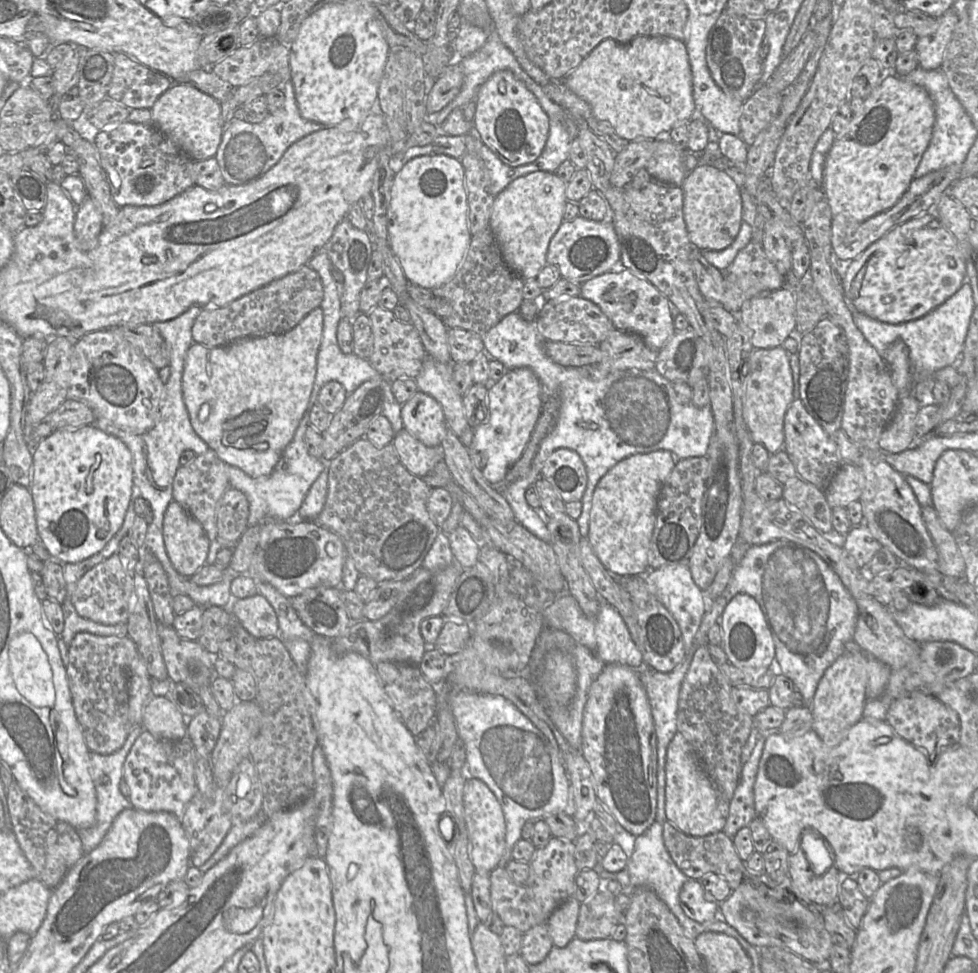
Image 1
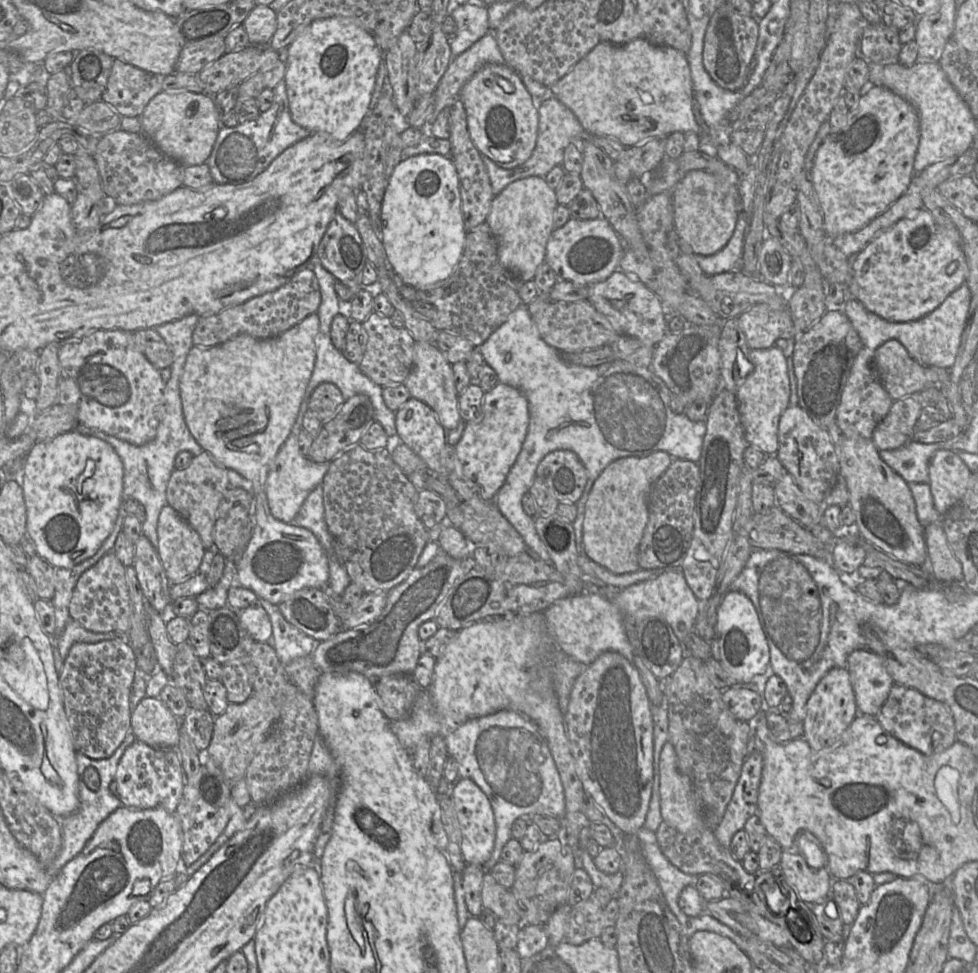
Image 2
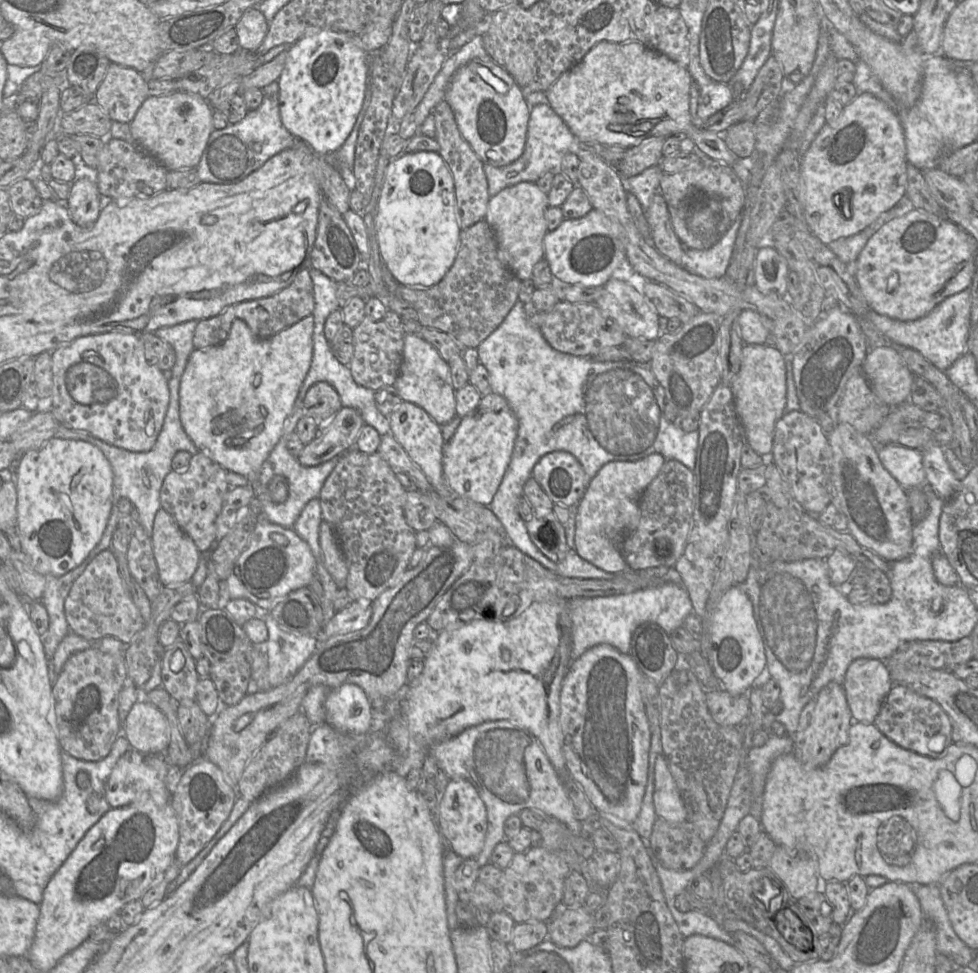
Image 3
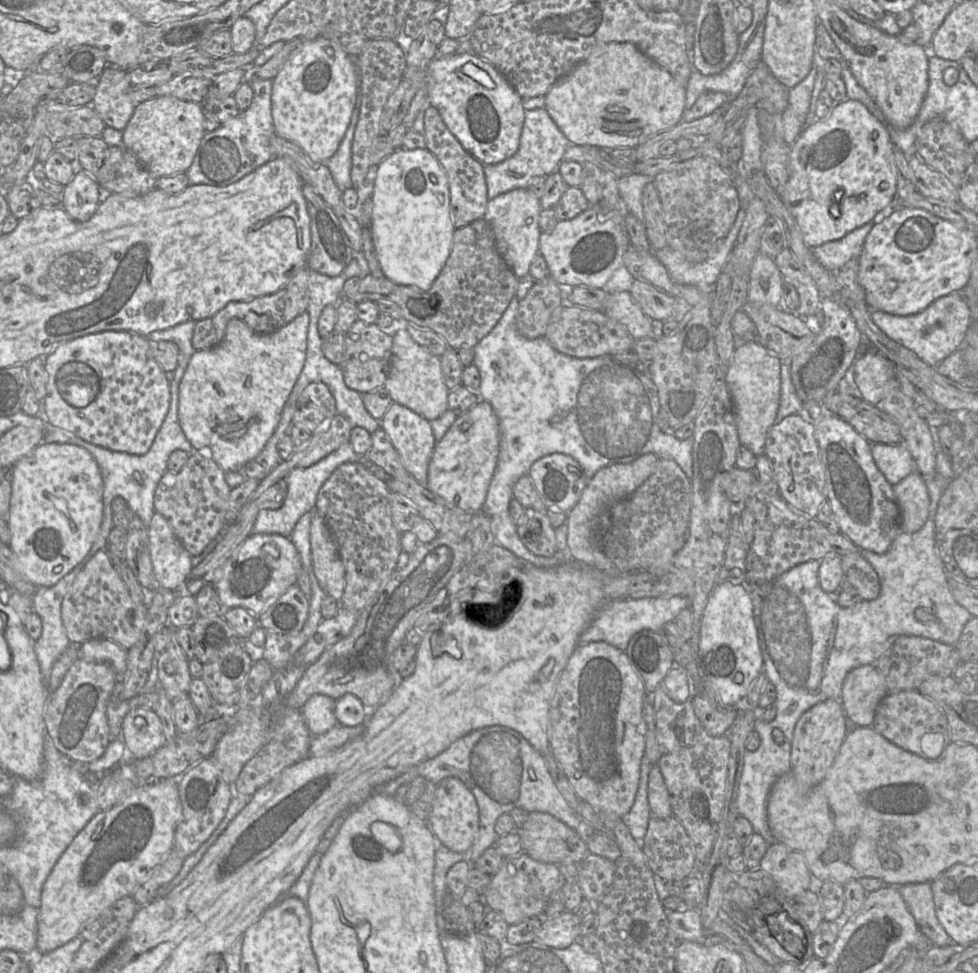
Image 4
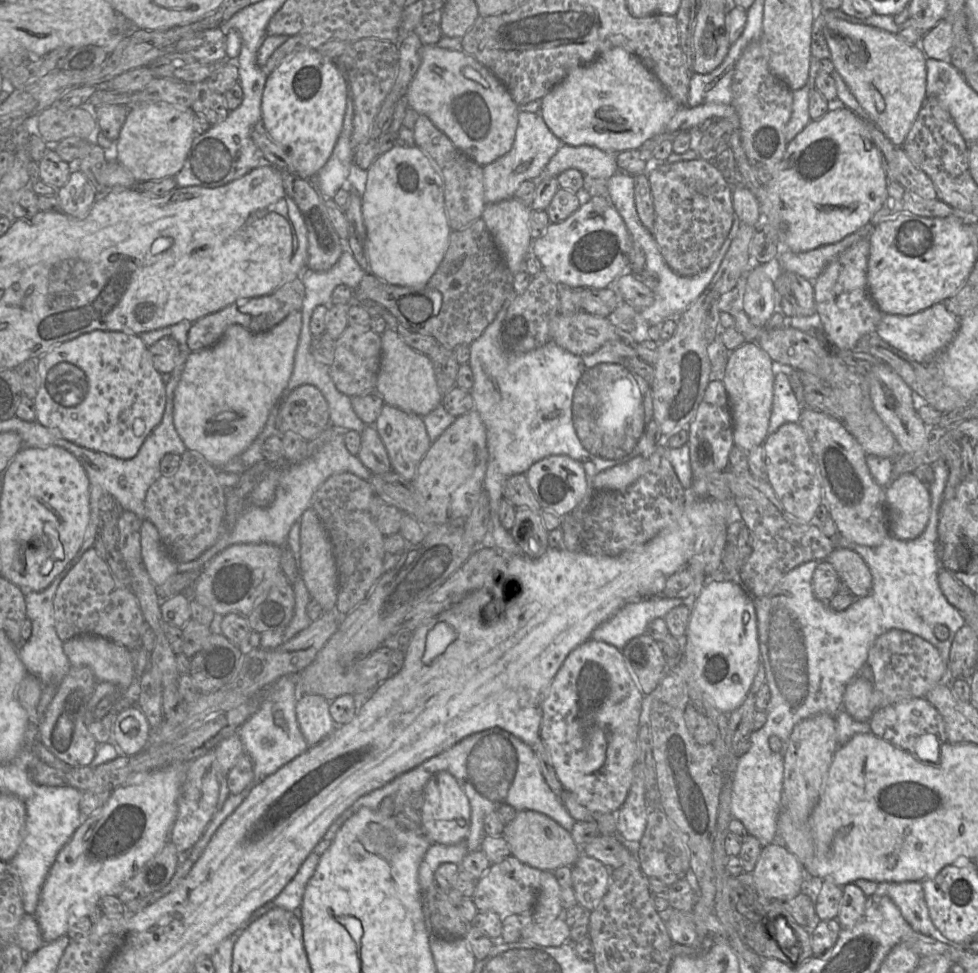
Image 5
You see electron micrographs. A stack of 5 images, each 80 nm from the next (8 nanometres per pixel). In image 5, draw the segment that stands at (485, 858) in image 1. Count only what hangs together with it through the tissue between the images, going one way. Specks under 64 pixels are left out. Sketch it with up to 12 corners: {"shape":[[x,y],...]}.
{"shape":[[447,771],[422,791],[421,828],[443,845],[466,840],[471,807]]}

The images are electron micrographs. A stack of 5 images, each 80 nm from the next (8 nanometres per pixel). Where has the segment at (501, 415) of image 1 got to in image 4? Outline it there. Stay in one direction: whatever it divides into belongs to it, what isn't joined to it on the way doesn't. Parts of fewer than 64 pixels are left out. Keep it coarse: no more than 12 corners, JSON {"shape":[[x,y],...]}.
{"shape":[[479,400],[436,443],[426,488],[483,511],[498,418]]}

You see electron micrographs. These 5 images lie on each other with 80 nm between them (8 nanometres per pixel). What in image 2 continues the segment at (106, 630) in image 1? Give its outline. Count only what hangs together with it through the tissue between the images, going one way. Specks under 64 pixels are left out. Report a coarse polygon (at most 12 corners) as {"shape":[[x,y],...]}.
{"shape":[[69,618],[54,637],[62,659],[77,642],[94,643],[126,638],[122,632],[92,632]]}

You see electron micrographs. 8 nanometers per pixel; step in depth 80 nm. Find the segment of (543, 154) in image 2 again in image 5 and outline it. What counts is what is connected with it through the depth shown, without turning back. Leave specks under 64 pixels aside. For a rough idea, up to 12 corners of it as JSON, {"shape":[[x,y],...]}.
{"shape":[[520,111],[505,155],[483,166],[484,200],[514,197],[563,144]]}

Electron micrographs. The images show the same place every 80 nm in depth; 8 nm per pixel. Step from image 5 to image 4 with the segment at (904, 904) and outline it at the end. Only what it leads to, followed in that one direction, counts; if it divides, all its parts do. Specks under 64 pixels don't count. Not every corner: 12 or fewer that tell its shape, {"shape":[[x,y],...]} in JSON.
{"shape":[[930,883],[896,888],[933,946],[952,945],[936,916]]}

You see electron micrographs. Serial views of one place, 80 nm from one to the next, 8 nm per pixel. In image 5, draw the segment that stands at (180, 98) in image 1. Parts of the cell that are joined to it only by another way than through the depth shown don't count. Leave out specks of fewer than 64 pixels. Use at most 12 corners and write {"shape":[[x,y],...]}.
{"shape":[[130,106],[117,161],[138,183],[174,177],[195,138],[194,113]]}

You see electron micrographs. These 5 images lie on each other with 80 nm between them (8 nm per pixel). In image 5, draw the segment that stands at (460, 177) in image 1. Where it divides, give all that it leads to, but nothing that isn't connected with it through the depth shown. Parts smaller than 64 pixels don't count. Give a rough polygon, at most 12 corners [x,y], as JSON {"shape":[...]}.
{"shape":[[396,145],[361,197],[371,274],[424,285],[452,229],[443,178]]}

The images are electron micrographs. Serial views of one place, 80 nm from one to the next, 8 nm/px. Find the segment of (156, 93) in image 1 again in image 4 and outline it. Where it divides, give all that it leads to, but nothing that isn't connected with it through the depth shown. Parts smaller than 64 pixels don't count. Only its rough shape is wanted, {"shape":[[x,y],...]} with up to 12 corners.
{"shape":[[108,65],[91,105],[123,131],[136,106],[127,71]]}

